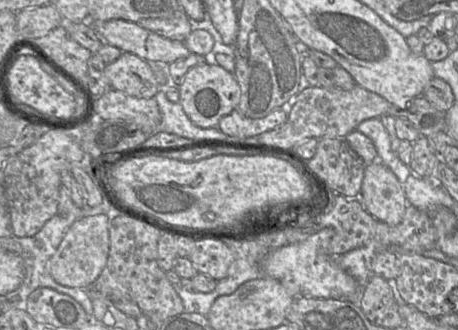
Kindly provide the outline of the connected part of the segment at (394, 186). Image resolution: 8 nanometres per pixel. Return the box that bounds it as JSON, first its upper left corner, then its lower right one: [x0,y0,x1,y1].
[360,160,408,226]

